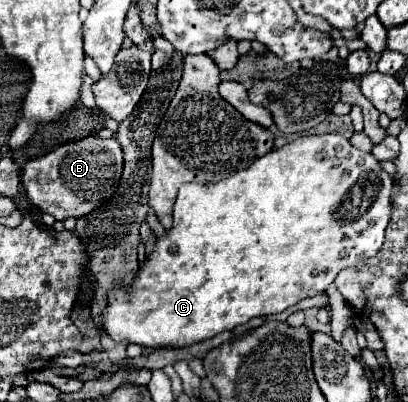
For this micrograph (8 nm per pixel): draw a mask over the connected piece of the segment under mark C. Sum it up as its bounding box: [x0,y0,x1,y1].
[102,133,392,347]

